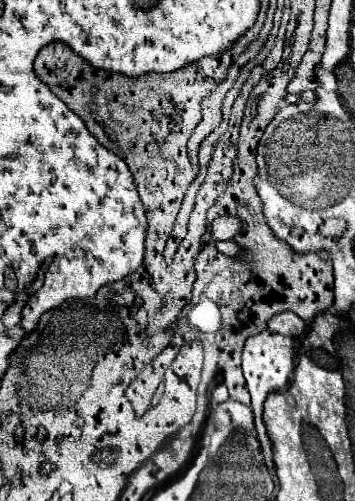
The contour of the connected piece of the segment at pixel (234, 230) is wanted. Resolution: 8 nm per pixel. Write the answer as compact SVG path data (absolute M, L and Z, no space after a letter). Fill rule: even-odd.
M226 214L226 216L220 216L212 222L212 238L218 242L218 240L226 240L226 238L234 238L240 234L240 228L242 228L242 220L234 214Z

